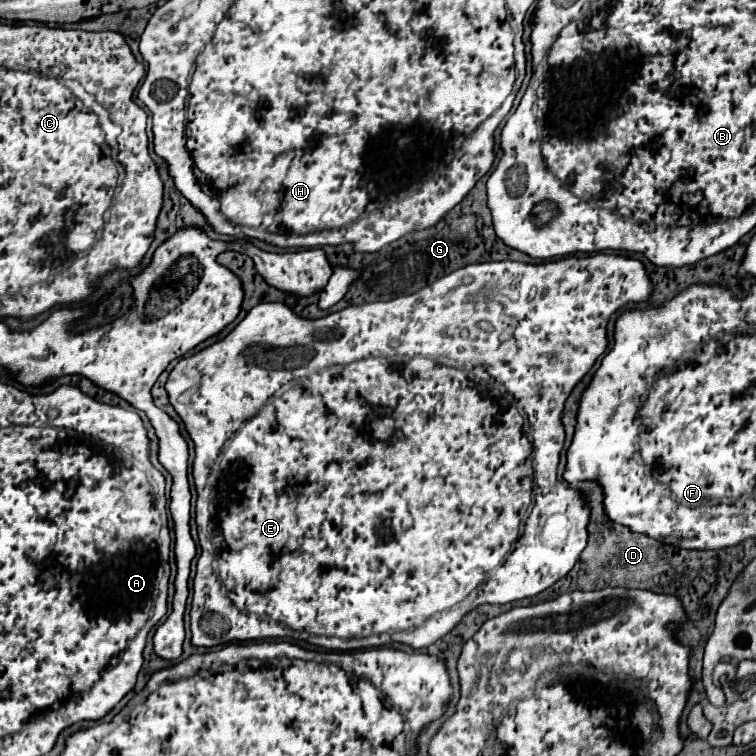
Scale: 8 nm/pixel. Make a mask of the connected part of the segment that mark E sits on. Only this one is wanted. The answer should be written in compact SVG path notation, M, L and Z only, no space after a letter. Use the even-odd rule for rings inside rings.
M592 254L592 256L584 256L584 258L570 256L570 258L560 258L560 260L548 261L542 264L527 264L524 262L512 262L512 260L484 262L484 264L470 264L470 266L458 268L452 274L436 280L434 284L428 284L426 288L422 288L422 290L414 292L414 294L398 296L398 298L388 300L388 302L372 302L372 304L348 306L348 308L344 308L340 312L332 312L332 314L328 314L324 318L318 318L318 320L300 318L284 304L276 304L276 302L274 304L258 304L244 316L244 320L226 338L214 342L212 346L202 348L200 352L192 354L192 356L184 356L174 366L174 370L170 372L168 382L166 382L166 390L168 390L168 396L170 396L170 404L176 408L176 412L184 420L186 430L188 430L192 442L194 442L194 448L196 448L196 462L194 462L196 470L192 466L192 476L194 476L198 495L195 520L198 526L199 545L202 551L196 564L194 600L192 600L192 610L190 610L192 644L210 648L210 646L218 646L218 644L236 642L236 640L294 638L294 640L306 640L310 644L332 648L332 650L376 648L376 646L382 646L382 644L388 644L388 642L406 642L406 644L410 644L414 648L424 648L434 644L440 636L444 636L444 634L453 630L474 606L480 606L480 604L508 604L508 602L514 602L514 600L522 600L526 596L536 596L542 590L546 590L552 584L556 584L560 578L564 578L572 570L572 566L576 564L576 560L582 554L582 550L586 548L586 542L588 542L586 526L590 522L590 506L584 502L584 496L582 496L582 492L578 488L564 486L562 482L558 482L558 460L560 460L560 448L564 446L564 426L560 422L560 414L562 414L564 402L570 396L572 388L588 374L588 370L594 366L598 356L606 352L606 348L608 348L606 326L608 326L612 314L618 312L620 308L624 308L626 304L636 304L636 302L650 300L652 292L654 292L654 284L650 280L644 264L640 260L636 260L636 258L626 258L626 256L618 256L618 254ZM336 332L340 334L338 338L334 338L334 336L332 338L322 338L322 334L336 334ZM290 380L296 380L296 386L286 390L286 392L280 392L280 388ZM530 502L534 502L534 506L532 506L530 516L524 520L524 532L520 534L520 522L526 516Z

